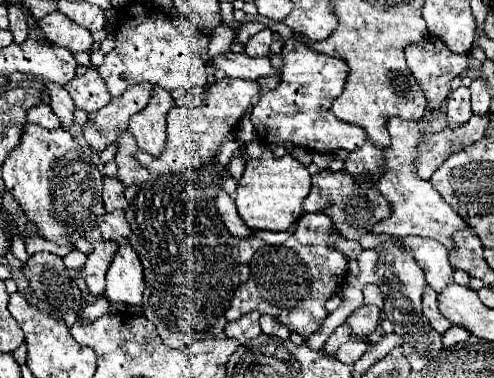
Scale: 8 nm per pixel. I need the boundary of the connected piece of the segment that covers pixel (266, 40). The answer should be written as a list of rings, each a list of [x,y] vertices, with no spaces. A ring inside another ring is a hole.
[[[263,29],[257,35],[253,35],[247,45],[245,45],[245,53],[249,57],[267,57],[271,53],[271,41],[273,41],[273,31],[271,29]]]

